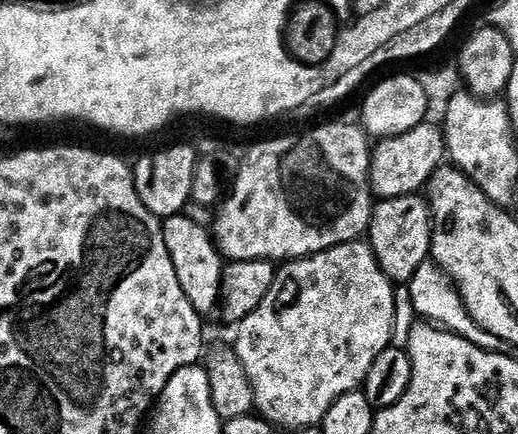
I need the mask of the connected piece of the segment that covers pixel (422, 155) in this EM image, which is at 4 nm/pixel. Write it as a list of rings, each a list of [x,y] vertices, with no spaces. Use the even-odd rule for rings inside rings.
[[[425,121],[398,137],[379,140],[372,151],[370,182],[373,196],[393,199],[403,195],[415,195],[429,186],[432,174],[445,162],[444,132],[432,121]]]

